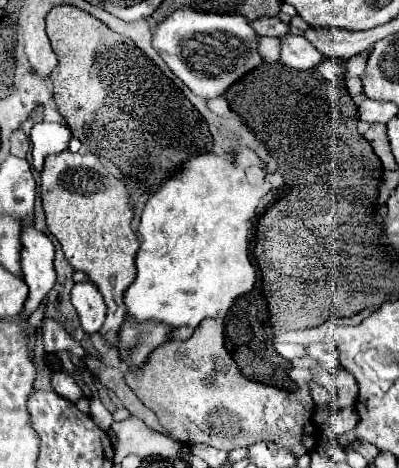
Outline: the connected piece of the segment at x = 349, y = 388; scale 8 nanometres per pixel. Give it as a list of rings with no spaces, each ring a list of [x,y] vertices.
[[[341,369],[337,373],[337,377],[345,377],[345,389],[337,391],[335,395],[335,409],[345,409],[349,405],[355,403],[355,397],[357,397],[357,381],[351,373],[347,373],[345,369]]]

